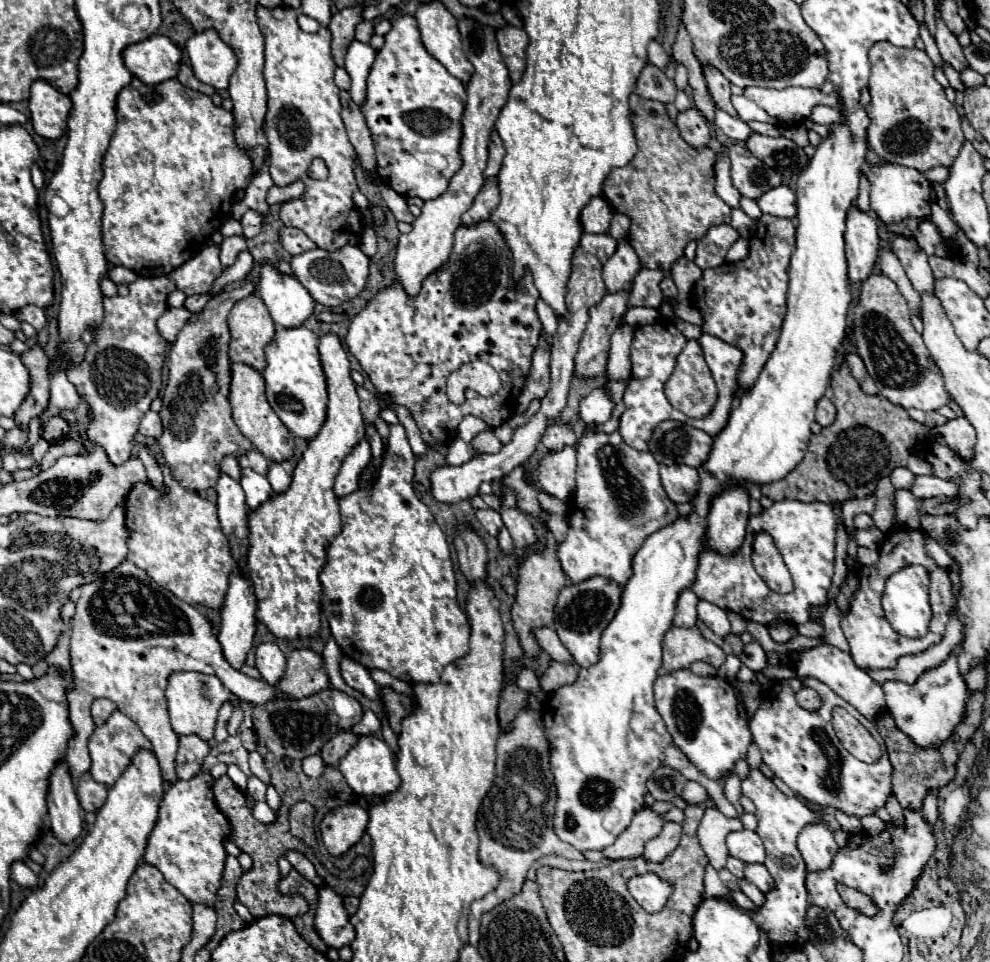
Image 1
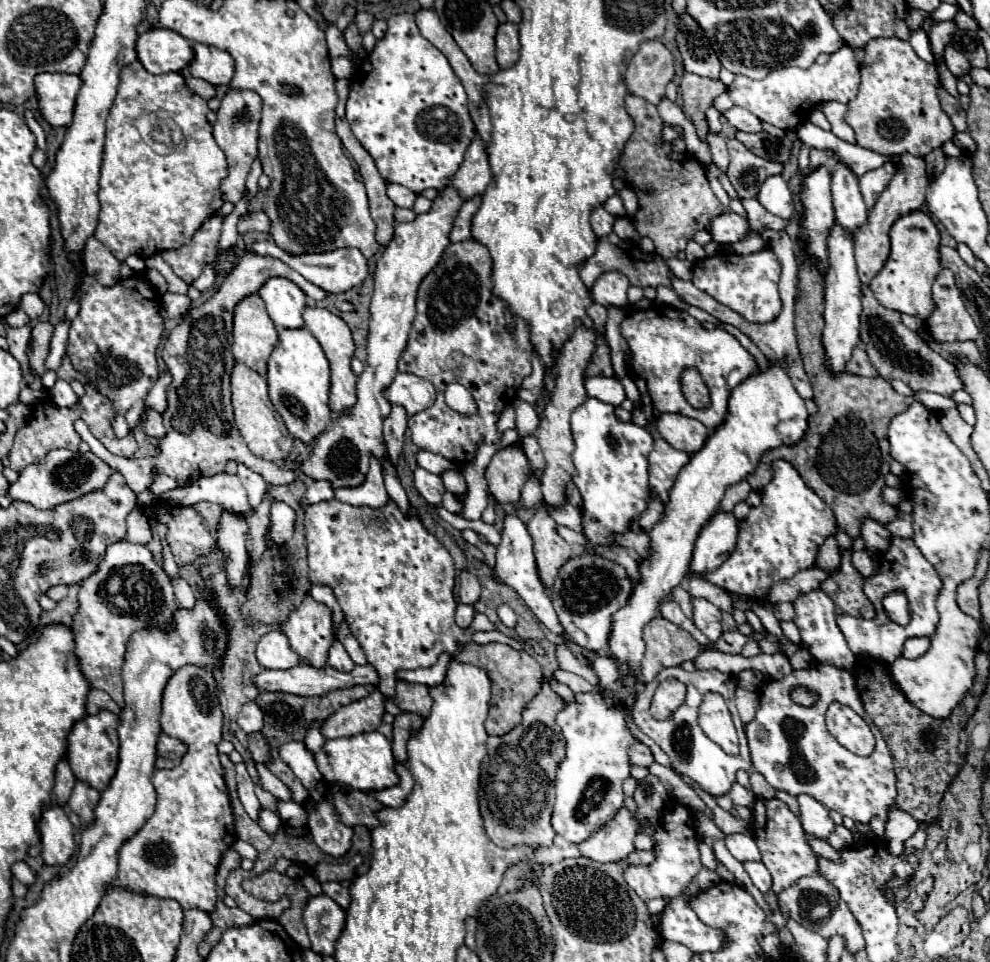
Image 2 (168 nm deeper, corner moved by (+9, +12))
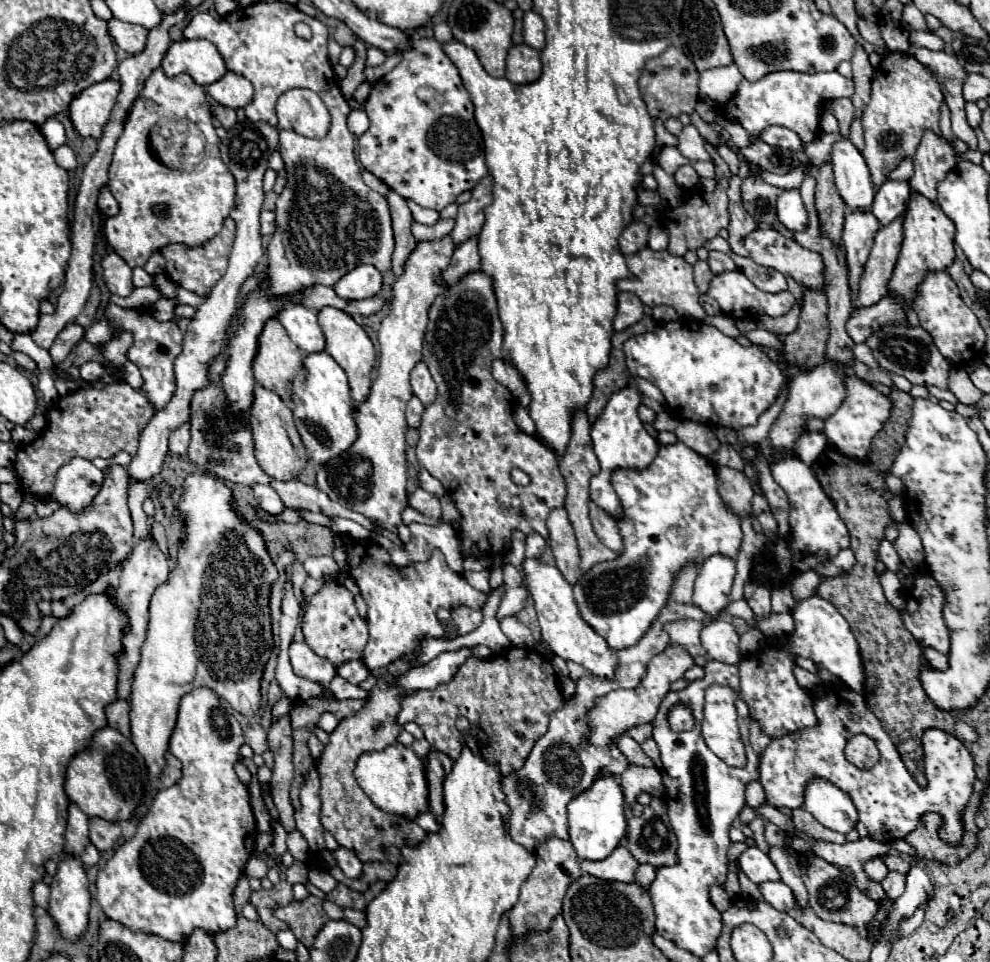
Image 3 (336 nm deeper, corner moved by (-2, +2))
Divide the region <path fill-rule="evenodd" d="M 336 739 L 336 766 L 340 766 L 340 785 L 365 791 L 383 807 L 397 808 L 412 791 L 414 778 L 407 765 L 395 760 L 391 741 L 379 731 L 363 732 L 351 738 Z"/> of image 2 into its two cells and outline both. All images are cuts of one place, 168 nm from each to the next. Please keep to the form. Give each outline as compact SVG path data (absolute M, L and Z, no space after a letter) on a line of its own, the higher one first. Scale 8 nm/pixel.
M379 731L363 732L351 738L336 739L336 766L340 766L340 785L353 790L378 791L398 782L395 756L388 740Z
M395 760L395 771L398 782L394 786L378 791L365 791L366 794L373 796L377 802L383 804L383 807L399 807L412 791L412 787L414 787L414 778L410 775L405 763Z

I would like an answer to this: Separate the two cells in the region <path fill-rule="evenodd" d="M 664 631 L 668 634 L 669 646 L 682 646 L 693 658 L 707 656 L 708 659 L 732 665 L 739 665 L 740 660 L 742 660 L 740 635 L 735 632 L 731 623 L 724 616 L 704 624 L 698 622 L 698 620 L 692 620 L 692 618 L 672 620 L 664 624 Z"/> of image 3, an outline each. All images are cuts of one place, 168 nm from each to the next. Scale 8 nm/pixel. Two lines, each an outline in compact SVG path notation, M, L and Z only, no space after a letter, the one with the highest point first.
M724 616L703 624L700 641L708 659L732 665L739 665L742 660L740 635Z
M682 618L664 624L664 631L668 634L669 646L682 646L687 653L696 656L707 656L700 641L700 632L703 627L698 620Z

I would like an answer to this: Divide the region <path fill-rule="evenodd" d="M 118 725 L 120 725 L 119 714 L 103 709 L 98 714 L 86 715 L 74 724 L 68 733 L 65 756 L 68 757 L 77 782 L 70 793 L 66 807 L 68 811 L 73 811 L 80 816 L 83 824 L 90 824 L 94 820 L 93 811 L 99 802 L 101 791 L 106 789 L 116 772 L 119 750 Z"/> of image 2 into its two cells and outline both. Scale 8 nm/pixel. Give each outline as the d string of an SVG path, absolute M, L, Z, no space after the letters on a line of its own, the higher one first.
M103 709L98 714L86 715L74 724L68 733L65 756L68 757L72 773L77 780L87 782L98 791L106 789L116 772L119 750L118 725L120 725L119 714Z
M77 780L74 789L67 800L68 811L75 812L83 824L90 824L94 820L94 807L99 802L101 791L96 790L82 780Z

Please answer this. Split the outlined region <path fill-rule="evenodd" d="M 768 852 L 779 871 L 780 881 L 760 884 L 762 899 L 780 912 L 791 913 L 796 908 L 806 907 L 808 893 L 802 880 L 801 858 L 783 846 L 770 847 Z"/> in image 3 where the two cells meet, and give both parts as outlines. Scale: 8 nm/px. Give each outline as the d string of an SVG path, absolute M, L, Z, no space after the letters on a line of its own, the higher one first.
M783 846L770 847L768 852L771 862L779 871L780 881L789 886L794 893L796 908L806 907L808 905L808 893L802 880L801 858Z
M783 881L764 882L759 885L759 891L762 899L780 912L791 913L796 909L796 898L789 886Z

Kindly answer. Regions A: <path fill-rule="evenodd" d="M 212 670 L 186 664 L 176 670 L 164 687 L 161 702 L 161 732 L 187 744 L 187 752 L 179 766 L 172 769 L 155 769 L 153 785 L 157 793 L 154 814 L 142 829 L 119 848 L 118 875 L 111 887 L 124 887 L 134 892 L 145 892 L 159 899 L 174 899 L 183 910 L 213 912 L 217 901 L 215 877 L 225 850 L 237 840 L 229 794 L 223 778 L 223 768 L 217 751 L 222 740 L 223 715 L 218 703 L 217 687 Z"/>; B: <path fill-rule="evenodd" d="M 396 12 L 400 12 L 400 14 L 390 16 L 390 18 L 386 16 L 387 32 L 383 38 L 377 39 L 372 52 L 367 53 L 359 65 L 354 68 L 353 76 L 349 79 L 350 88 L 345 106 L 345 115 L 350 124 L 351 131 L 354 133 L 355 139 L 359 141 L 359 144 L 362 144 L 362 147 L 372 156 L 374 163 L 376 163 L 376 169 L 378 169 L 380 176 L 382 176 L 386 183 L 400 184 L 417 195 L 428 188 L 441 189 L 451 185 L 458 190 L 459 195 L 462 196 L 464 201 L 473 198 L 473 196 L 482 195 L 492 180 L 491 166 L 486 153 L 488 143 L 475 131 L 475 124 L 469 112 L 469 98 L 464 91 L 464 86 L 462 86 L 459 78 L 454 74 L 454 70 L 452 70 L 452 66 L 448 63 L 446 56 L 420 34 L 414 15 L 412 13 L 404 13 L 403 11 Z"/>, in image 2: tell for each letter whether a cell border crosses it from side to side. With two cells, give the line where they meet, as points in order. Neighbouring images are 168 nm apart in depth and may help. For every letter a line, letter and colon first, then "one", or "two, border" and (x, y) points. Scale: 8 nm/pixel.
A: one
B: two, border (476, 132), (464, 152), (460, 166), (451, 178), (451, 184)

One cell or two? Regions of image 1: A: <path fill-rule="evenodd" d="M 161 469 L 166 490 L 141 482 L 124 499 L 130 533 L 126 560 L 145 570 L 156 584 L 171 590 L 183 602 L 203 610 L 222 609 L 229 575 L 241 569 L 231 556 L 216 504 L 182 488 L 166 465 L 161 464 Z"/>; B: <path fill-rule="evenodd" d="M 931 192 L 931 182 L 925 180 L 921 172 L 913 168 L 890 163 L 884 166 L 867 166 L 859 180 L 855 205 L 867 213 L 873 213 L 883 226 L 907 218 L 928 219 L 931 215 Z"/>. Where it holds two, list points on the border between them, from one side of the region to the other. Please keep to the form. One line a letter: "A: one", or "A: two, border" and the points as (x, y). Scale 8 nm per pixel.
A: one
B: two, border (863, 173), (869, 182), (869, 207), (872, 212)

